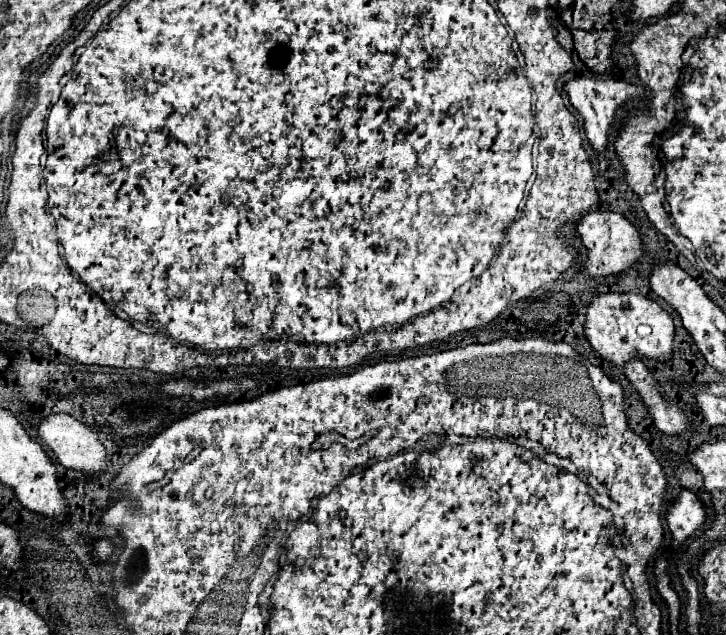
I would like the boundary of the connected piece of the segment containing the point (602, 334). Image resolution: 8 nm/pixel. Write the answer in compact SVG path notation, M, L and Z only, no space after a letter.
M608 292L596 296L586 310L584 334L592 348L608 362L624 368L626 362L634 360L636 354L642 358L652 358L660 364L670 364L674 354L674 320L660 308L654 300L648 300L640 294L620 294Z

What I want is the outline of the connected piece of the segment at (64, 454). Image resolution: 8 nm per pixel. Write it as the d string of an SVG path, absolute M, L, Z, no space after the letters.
M60 412L60 414L50 414L50 416L42 418L42 422L38 424L38 436L56 454L58 462L66 468L96 474L96 472L106 470L106 466L108 466L108 456L106 456L106 450L104 450L102 442L96 438L96 434L86 424L78 422L70 414Z

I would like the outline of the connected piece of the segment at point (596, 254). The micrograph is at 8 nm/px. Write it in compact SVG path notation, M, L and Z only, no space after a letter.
M588 212L580 220L576 230L582 236L582 242L588 250L588 262L584 266L584 274L588 274L588 276L620 274L624 270L632 268L646 254L638 228L626 216L622 216L618 212Z

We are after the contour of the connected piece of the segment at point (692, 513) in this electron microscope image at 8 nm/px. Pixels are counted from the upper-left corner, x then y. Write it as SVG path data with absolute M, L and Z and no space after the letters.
M682 490L678 500L672 504L672 508L666 514L668 528L675 543L682 543L692 534L696 534L704 522L706 522L706 506L704 502L692 492L692 490Z

